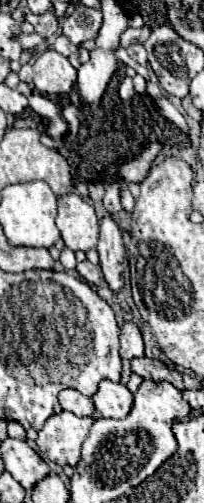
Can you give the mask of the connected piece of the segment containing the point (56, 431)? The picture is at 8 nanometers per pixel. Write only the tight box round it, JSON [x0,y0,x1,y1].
[37,412,93,466]

